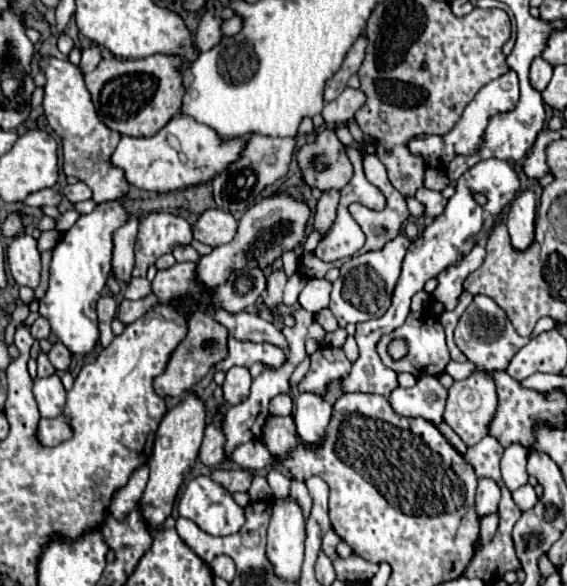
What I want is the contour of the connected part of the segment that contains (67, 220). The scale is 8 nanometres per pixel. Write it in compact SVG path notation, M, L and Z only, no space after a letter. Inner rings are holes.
M70 210L61 214L61 216L55 221L55 229L58 232L66 232L71 226L73 226L73 224L75 224L79 216L81 216L81 214L75 210Z

